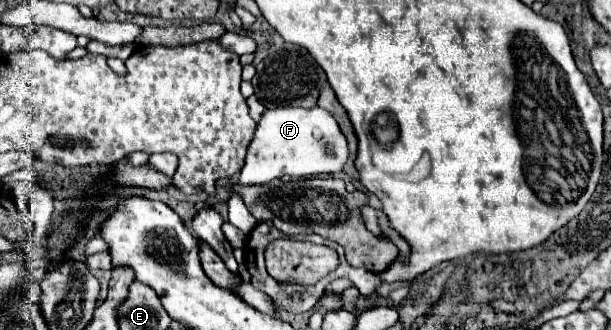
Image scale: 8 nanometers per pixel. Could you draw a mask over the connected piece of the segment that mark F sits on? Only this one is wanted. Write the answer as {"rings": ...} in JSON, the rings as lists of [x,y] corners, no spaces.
{"rings":[[[279,107],[265,111],[257,123],[255,137],[247,149],[245,165],[239,173],[239,185],[263,185],[277,177],[313,177],[341,173],[349,157],[347,141],[339,133],[337,121],[331,113],[313,107]]]}

